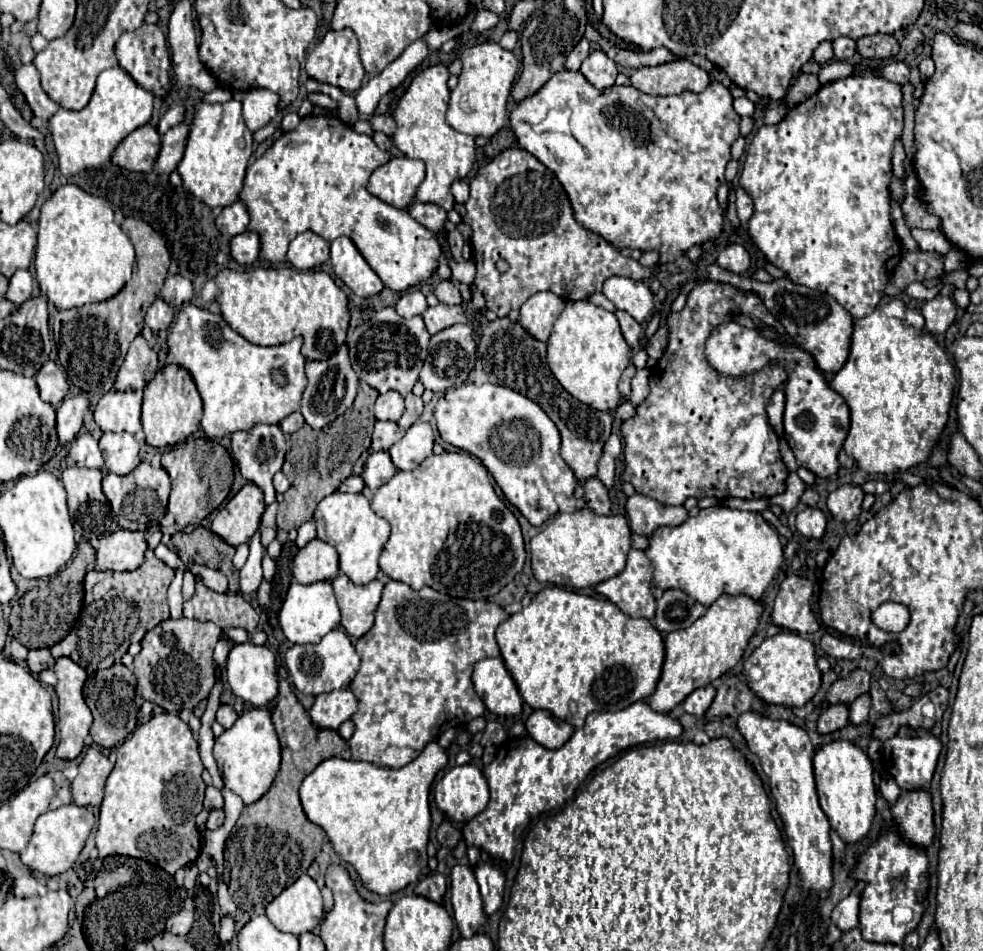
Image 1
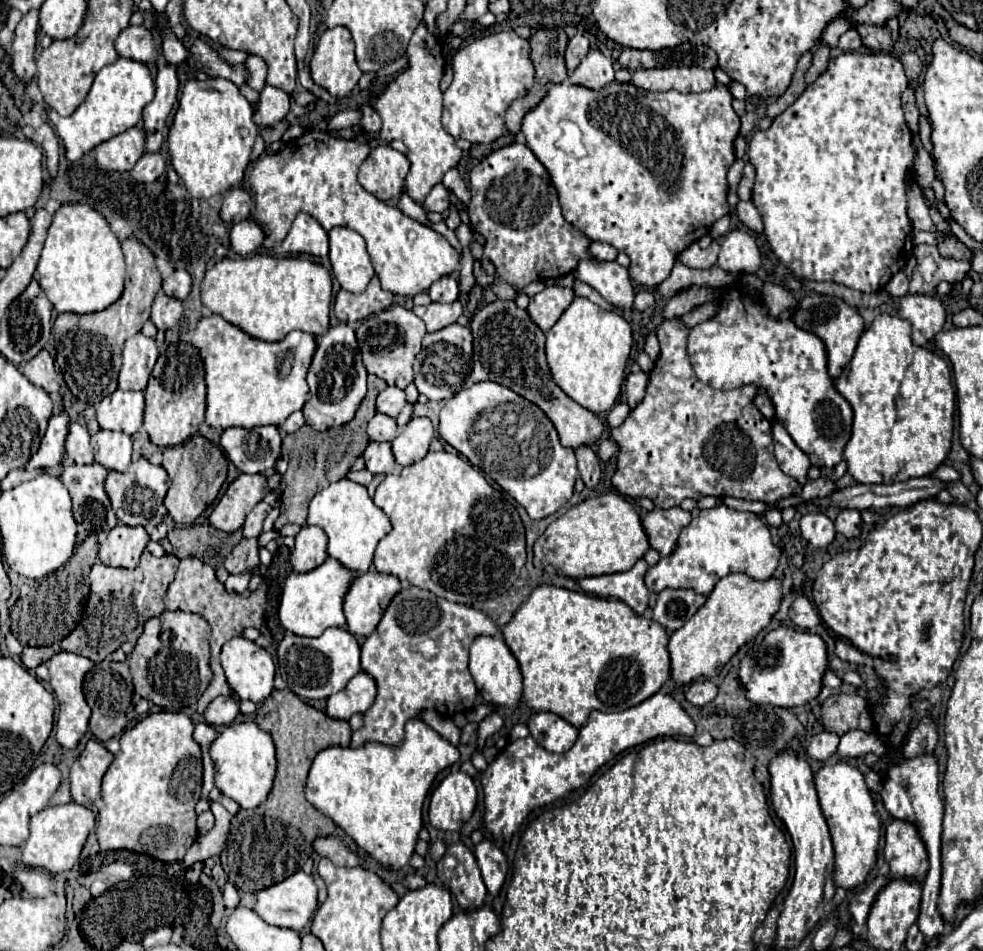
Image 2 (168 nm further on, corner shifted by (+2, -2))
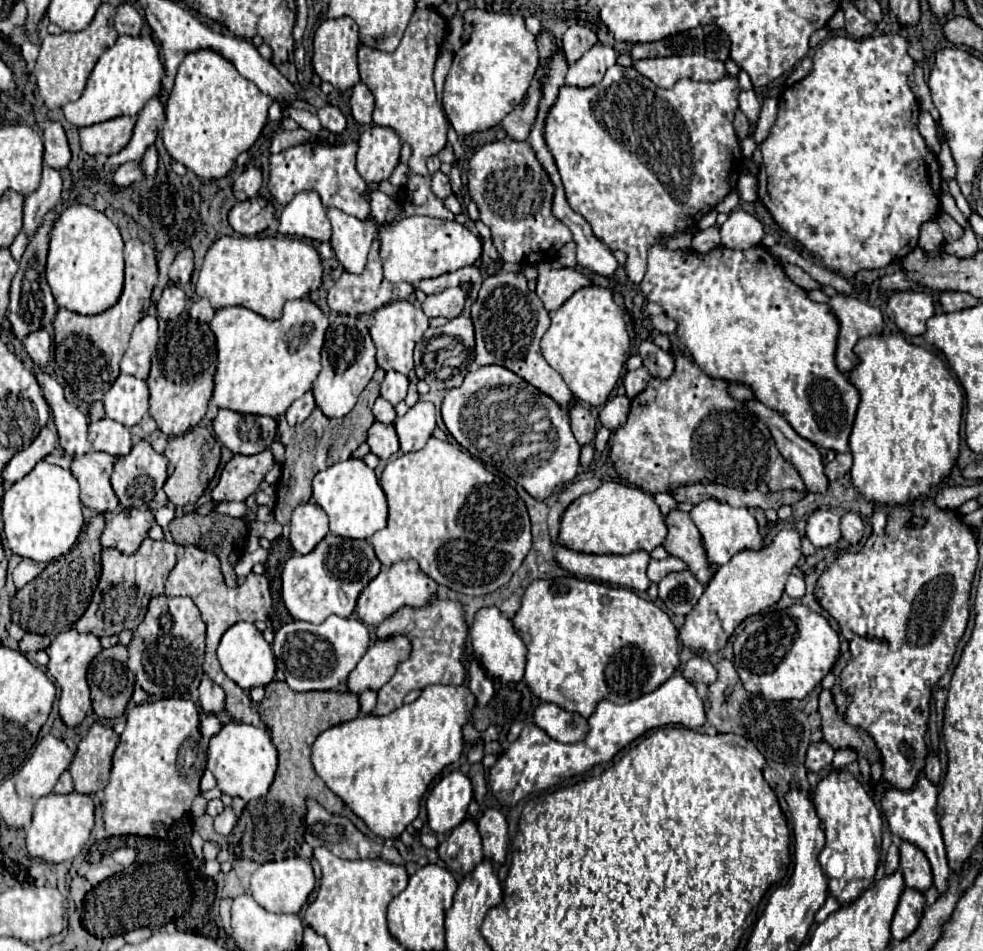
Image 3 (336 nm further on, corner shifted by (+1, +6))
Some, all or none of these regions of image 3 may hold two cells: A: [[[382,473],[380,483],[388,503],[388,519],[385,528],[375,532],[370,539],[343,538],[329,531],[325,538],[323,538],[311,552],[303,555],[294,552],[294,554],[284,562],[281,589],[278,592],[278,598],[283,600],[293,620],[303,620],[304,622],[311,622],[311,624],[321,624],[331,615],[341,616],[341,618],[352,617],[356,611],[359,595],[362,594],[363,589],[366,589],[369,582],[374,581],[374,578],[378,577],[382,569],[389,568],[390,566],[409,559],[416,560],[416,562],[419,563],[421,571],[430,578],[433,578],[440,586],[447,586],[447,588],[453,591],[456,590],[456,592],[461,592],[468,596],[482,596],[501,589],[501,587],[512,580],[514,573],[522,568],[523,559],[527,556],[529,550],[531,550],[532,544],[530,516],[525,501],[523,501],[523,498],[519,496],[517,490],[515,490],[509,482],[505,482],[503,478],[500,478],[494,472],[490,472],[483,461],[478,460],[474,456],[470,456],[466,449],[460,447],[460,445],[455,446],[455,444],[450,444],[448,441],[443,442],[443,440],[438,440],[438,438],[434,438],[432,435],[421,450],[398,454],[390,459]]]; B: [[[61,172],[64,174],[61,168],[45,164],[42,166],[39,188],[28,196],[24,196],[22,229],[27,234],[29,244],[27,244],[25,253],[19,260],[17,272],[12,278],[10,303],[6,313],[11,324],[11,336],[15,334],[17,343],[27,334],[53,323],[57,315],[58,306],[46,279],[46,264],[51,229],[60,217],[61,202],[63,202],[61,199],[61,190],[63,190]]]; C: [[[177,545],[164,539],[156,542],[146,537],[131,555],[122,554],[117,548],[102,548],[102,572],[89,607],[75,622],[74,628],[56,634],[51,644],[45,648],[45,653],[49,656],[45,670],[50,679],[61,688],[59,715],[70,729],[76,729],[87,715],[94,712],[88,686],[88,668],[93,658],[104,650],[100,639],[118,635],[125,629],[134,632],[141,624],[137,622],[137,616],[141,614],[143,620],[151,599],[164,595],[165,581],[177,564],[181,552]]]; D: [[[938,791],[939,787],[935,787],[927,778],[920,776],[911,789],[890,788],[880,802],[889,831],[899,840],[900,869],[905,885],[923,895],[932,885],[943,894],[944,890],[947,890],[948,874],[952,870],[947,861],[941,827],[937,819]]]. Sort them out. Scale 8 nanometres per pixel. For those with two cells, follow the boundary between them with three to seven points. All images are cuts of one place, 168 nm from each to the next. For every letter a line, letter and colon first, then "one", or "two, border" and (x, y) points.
A: two, border (370, 539), (375, 557), (380, 562), (382, 568)
B: two, border (60, 203), (58, 202), (51, 207), (42, 216), (40, 222), (28, 237)
C: two, border (74, 628), (80, 632), (94, 633), (100, 638)
D: two, border (899, 842), (903, 840), (913, 843), (923, 852), (930, 865), (933, 884)

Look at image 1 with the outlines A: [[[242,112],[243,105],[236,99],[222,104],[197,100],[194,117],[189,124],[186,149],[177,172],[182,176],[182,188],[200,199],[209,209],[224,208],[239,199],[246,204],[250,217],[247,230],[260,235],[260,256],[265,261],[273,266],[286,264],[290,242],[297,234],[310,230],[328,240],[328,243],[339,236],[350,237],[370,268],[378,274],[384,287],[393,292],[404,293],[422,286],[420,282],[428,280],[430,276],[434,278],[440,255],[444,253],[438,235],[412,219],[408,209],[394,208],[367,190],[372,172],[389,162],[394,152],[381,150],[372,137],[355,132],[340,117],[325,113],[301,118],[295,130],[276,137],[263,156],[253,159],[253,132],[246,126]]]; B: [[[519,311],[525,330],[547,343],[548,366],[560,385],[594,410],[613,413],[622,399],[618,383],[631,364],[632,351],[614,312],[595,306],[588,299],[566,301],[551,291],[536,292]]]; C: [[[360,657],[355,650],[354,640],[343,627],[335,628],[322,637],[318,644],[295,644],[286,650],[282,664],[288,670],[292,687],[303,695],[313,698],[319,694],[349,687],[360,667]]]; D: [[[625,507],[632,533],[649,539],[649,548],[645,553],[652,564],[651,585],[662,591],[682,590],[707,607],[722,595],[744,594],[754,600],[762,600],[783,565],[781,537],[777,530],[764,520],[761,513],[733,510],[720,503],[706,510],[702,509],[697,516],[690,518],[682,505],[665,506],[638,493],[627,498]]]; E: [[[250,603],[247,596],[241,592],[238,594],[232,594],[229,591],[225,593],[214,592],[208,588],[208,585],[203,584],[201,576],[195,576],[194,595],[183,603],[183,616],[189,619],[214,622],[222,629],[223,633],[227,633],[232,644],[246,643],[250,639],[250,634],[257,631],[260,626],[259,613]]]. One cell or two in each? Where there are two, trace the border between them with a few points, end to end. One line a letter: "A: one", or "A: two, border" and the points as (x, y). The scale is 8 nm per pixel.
A: two, border (252, 158), (245, 168), (243, 182), (238, 194), (239, 198)
B: two, border (566, 301), (552, 326), (546, 340), (547, 342)
C: one
D: two, border (688, 516), (678, 525), (658, 527), (649, 538)
E: two, border (223, 631), (236, 626), (250, 633)

